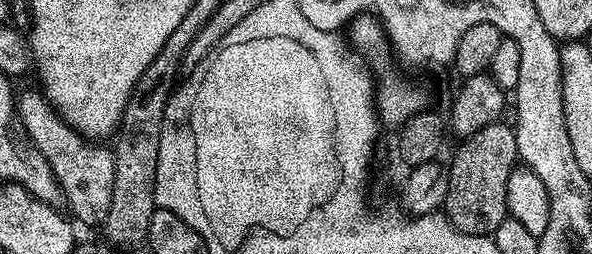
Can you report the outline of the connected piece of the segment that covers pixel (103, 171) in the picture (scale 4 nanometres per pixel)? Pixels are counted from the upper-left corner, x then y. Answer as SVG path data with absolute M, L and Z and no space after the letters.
M19 91L16 96L16 111L26 139L36 150L40 150L40 154L44 154L54 175L54 181L58 183L58 188L62 192L62 200L70 207L69 215L79 225L80 223L101 225L112 206L113 151L107 145L106 148L102 145L105 143L91 142L84 138L78 128L65 120L41 91L22 93Z

